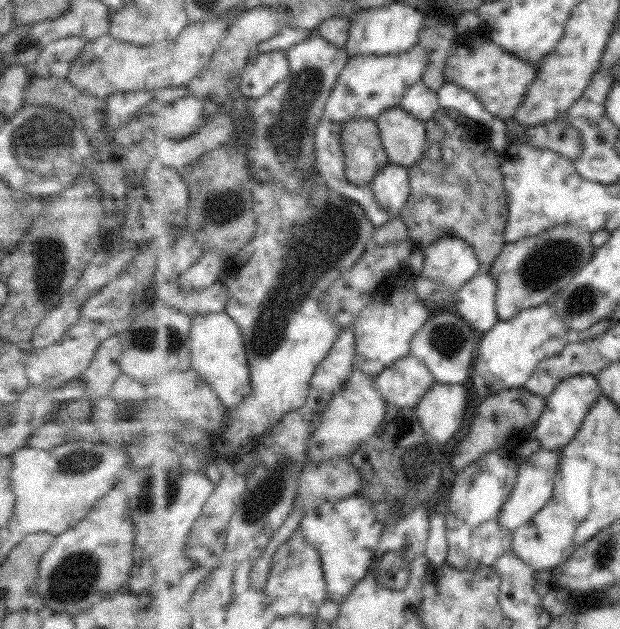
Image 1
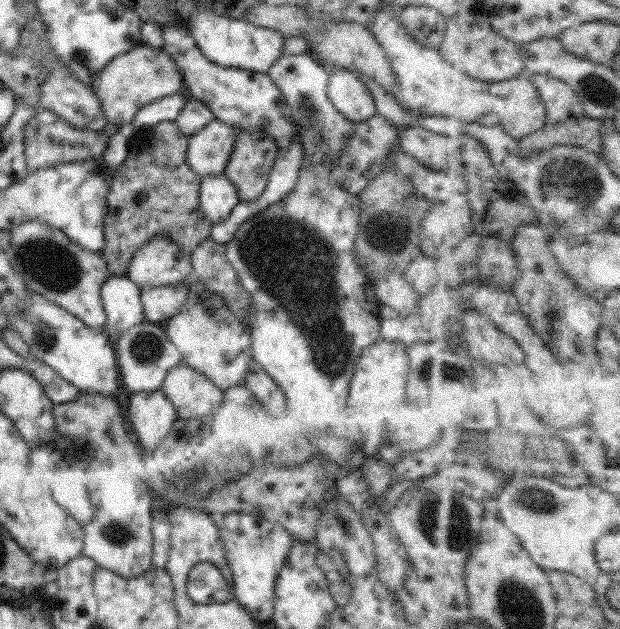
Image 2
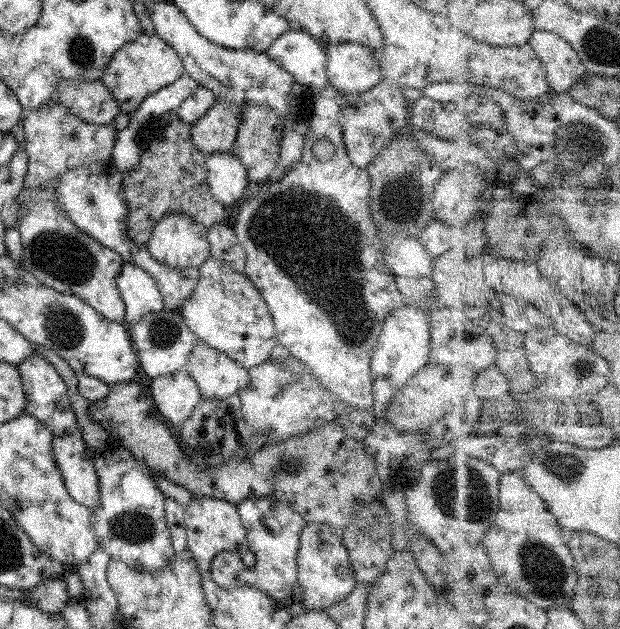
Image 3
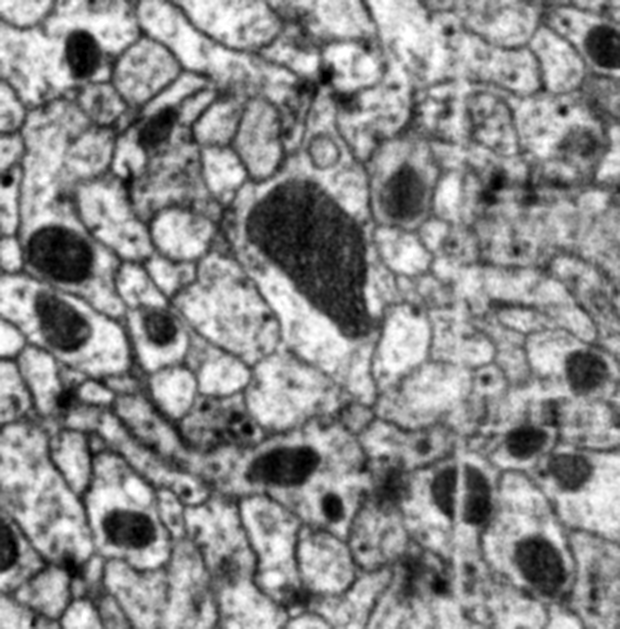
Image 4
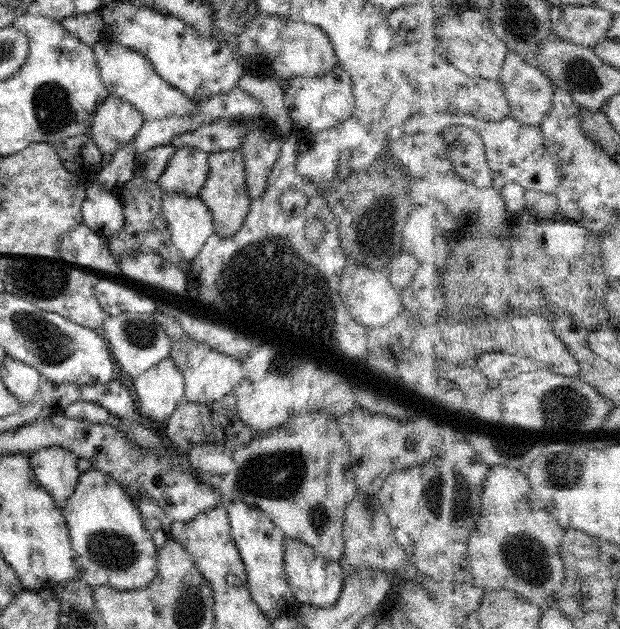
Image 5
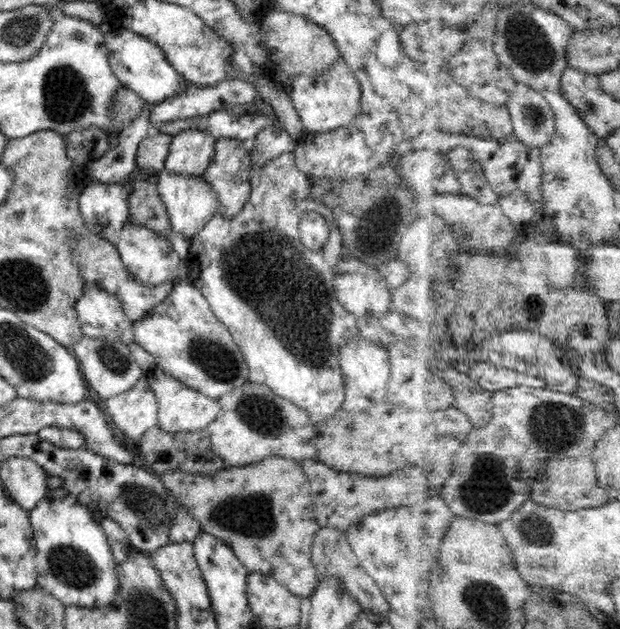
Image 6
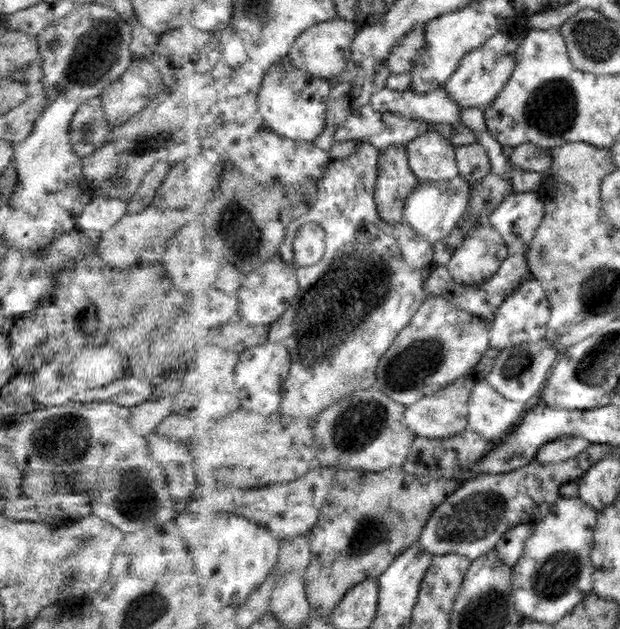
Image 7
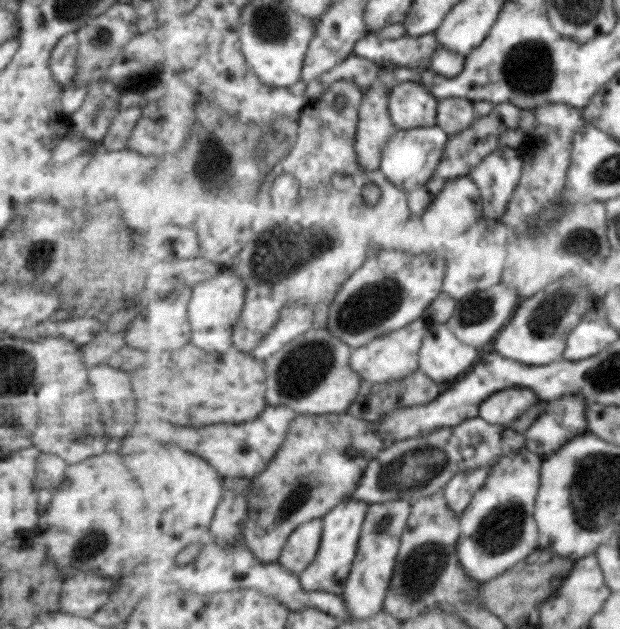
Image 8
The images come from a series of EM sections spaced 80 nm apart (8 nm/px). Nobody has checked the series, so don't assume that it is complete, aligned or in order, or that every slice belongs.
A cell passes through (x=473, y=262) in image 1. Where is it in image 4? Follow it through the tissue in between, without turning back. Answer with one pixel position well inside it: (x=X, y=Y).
(x=178, y=233)

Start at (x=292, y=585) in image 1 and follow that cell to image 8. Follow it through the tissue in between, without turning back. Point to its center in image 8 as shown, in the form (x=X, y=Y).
(x=301, y=549)

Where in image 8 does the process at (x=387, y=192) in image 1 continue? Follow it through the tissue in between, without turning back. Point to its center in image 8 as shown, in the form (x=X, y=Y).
(x=409, y=158)

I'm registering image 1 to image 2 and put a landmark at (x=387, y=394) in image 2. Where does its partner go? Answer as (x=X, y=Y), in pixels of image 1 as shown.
(x=209, y=363)

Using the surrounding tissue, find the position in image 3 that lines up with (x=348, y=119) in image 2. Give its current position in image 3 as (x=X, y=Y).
(x=352, y=93)

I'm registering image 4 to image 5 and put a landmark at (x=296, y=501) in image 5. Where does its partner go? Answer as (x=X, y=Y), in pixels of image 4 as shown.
(x=307, y=492)

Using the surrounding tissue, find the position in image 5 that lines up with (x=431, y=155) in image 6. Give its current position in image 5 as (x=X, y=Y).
(x=429, y=138)

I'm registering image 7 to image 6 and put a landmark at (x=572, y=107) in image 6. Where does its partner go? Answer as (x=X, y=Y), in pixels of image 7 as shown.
(x=49, y=119)

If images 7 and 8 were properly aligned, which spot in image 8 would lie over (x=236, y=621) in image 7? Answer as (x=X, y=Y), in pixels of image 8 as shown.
(x=177, y=560)

